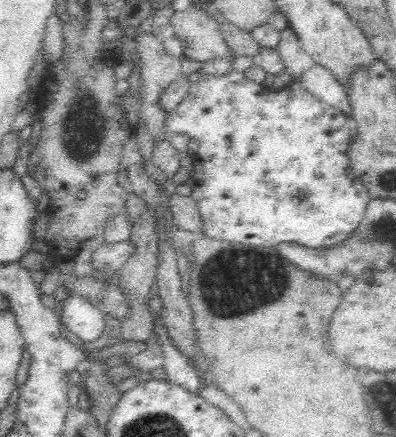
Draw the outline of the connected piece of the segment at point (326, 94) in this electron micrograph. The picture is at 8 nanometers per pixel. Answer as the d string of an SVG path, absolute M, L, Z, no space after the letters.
M318 63L307 69L300 81L310 94L322 99L331 107L337 107L341 101L347 99L345 85L333 75L330 69Z

